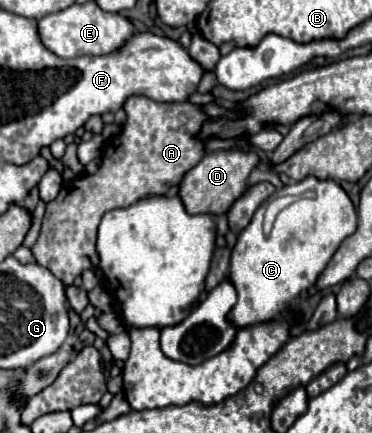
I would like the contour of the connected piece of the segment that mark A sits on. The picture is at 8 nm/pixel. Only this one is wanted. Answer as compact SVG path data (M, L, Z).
M135 95L135 97L127 99L125 111L127 111L127 121L123 125L123 131L117 137L117 141L107 141L99 171L95 175L83 175L71 183L63 183L57 199L47 203L47 207L45 207L41 235L31 251L35 255L35 261L39 265L47 267L59 281L63 281L63 285L71 285L75 281L75 277L81 275L81 271L95 269L95 265L97 265L97 253L95 253L97 227L99 227L101 217L107 211L127 207L149 195L163 195L163 185L167 185L167 187L179 185L183 175L189 169L193 169L203 157L205 141L201 141L197 137L197 133L199 133L203 121L209 119L209 115L205 115L199 105L193 105L189 101L157 103L149 97Z

